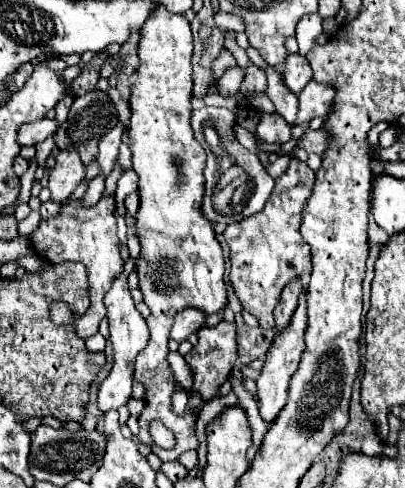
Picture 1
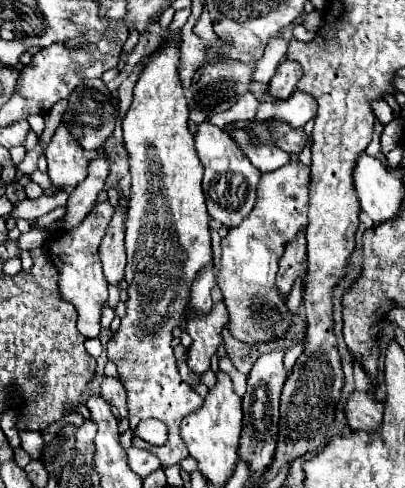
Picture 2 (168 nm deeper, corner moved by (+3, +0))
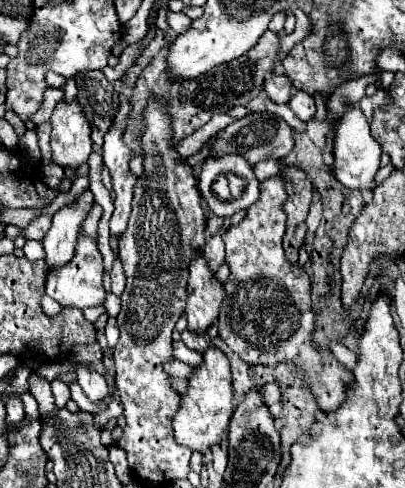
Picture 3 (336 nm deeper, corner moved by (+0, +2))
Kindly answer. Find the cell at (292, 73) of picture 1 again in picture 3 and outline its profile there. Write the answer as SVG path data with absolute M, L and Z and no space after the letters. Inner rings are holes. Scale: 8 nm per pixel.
M273 75L273 77L269 77L265 81L265 87L263 87L263 91L267 93L267 97L273 103L289 103L291 89L293 89L293 85L291 85L289 77L285 77L285 75Z

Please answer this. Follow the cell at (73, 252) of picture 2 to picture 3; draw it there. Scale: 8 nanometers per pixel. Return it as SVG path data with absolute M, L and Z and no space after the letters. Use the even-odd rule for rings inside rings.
M79 235L77 247L75 247L75 257L71 263L67 263L61 269L55 269L47 275L47 295L53 297L59 305L63 307L95 307L101 305L105 299L105 289L103 289L103 257L95 245L93 239Z

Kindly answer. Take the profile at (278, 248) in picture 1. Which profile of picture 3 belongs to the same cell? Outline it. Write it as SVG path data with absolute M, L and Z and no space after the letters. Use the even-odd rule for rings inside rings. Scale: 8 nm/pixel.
M281 175L265 179L259 189L259 201L247 209L245 219L223 235L231 275L225 281L227 295L221 303L219 335L229 349L249 365L273 367L277 363L291 363L317 405L323 411L337 409L341 401L345 401L345 389L353 375L329 349L321 349L313 339L315 313L311 309L311 277L305 273L305 267L285 259L281 245L287 221L281 209L287 199Z

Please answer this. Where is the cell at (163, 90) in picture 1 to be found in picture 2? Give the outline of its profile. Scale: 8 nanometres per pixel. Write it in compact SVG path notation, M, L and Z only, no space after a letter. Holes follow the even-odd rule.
M182 9L174 15L174 21L168 25L168 37L164 39L164 43L158 47L158 51L150 57L150 61L146 63L146 67L142 69L136 85L134 85L134 99L132 99L132 105L122 121L122 129L124 129L124 147L128 151L128 159L130 159L130 173L132 173L132 195L130 195L130 201L128 201L128 229L126 229L126 255L128 255L128 265L126 265L126 273L124 273L124 279L128 281L128 295L130 299L126 301L128 305L128 313L126 317L122 319L122 325L118 329L118 333L114 333L114 337L110 339L108 343L108 359L112 363L116 363L118 367L118 373L120 373L120 381L124 383L126 387L126 393L128 393L128 409L130 409L130 431L134 433L138 423L142 419L148 419L148 417L156 417L160 421L164 421L168 425L168 441L162 446L152 446L150 443L146 443L144 439L140 439L138 435L134 435L134 441L132 445L136 447L142 447L142 449L148 449L158 459L160 459L161 465L179 465L179 462L189 456L186 445L182 445L182 437L178 433L180 429L180 423L182 423L182 417L186 417L186 413L194 413L198 407L202 407L202 397L194 391L194 387L190 387L188 383L182 381L182 377L178 375L178 369L176 369L176 357L172 353L172 347L170 347L170 341L172 341L172 329L178 327L180 323L180 313L188 301L188 293L190 293L190 285L194 281L194 277L198 275L200 269L204 269L206 265L212 265L212 243L210 243L210 229L208 229L208 221L210 221L210 215L206 211L206 199L204 199L204 193L202 193L202 165L198 161L198 153L194 153L194 137L188 129L188 105L186 105L186 97L182 93L182 83L178 81L178 33L182 29L182 25L186 23L190 15L190 9Z

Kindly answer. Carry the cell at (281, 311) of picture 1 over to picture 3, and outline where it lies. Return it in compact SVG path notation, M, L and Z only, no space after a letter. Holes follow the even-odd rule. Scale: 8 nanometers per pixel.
M283 167L281 169L283 181L285 181L285 191L289 195L289 201L285 201L285 213L287 213L287 231L283 239L283 249L285 255L291 263L297 263L297 251L305 239L307 233L307 213L311 205L311 195L313 195L313 185L307 179L305 171L297 167Z

